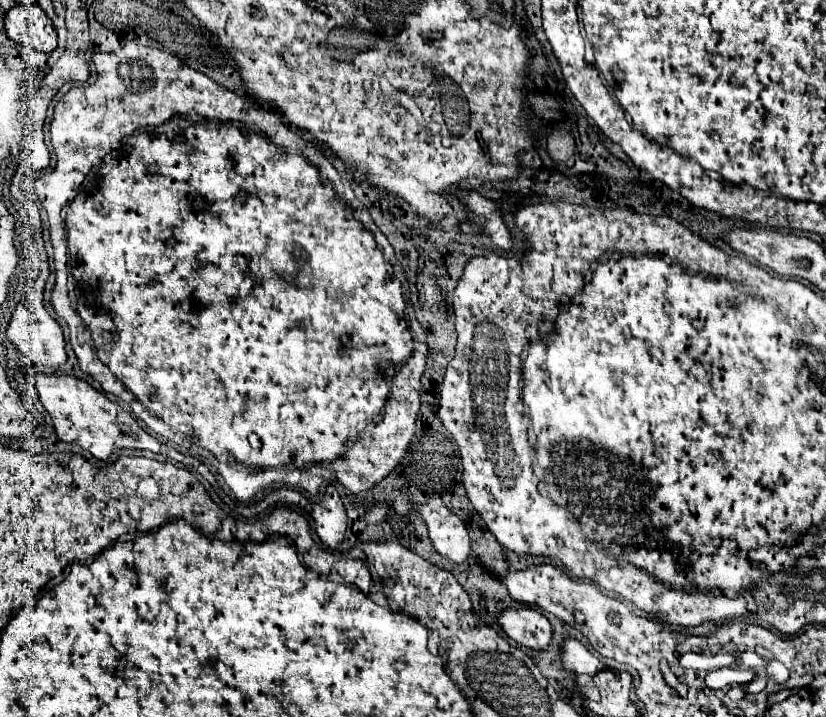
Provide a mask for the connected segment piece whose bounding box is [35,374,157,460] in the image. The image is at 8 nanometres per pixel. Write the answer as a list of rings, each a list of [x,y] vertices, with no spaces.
[[[37,374],[37,376],[35,376],[35,388],[37,388],[37,392],[39,392],[41,404],[45,406],[45,410],[49,412],[49,416],[51,416],[51,420],[53,420],[57,438],[63,440],[63,442],[73,442],[73,444],[81,446],[83,450],[91,452],[97,460],[107,460],[115,450],[121,450],[121,448],[153,450],[151,446],[157,444],[153,438],[147,436],[147,432],[135,422],[135,418],[133,418],[123,406],[119,406],[117,402],[107,400],[101,392],[97,392],[91,384],[87,384],[87,382],[81,380],[81,378],[67,376],[67,374],[57,374],[57,376],[53,376],[53,374]]]

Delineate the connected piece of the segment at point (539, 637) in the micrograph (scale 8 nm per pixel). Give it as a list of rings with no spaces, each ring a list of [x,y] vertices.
[[[529,608],[503,610],[499,614],[499,624],[503,632],[509,638],[513,638],[519,646],[533,648],[533,650],[539,648],[547,650],[551,646],[551,638],[553,638],[551,624],[537,610],[529,610]]]

